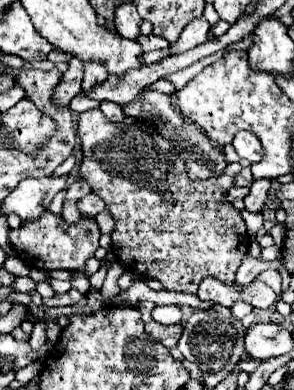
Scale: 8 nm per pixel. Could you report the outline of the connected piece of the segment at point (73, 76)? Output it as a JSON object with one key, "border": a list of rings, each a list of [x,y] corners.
{"border":[[[70,58],[68,70],[54,92],[54,102],[68,104],[74,96],[78,96],[82,90],[82,76],[84,76],[84,62],[80,62],[78,58]]]}

